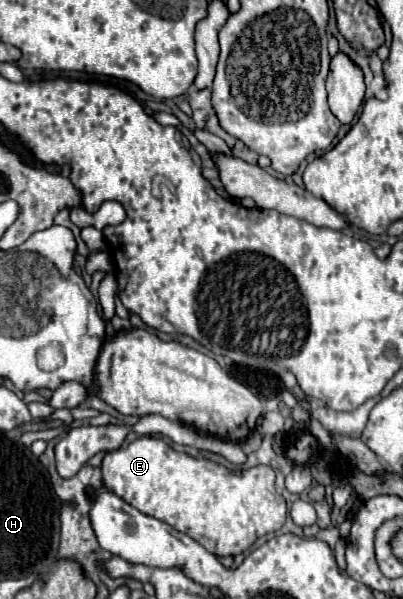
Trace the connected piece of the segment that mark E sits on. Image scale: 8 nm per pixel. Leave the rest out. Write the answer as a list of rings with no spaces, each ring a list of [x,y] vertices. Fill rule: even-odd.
[[[140,436],[126,448],[108,452],[102,460],[100,470],[106,490],[120,496],[140,512],[164,520],[178,532],[190,534],[192,540],[216,556],[234,556],[246,552],[258,538],[280,530],[286,522],[286,502],[276,492],[276,474],[270,466],[264,464],[246,470],[246,474],[234,474],[232,470],[208,458],[194,458],[186,452],[176,452],[160,438]]]

